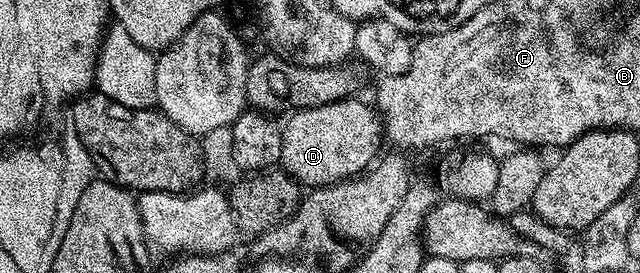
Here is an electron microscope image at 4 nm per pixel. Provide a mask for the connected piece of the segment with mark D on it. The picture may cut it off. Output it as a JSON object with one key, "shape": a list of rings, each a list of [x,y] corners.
{"shape":[[[353,96],[318,108],[298,110],[288,123],[283,123],[280,162],[298,183],[308,188],[331,186],[333,182],[363,175],[377,161],[381,153],[382,118],[371,105],[368,107],[360,100]]]}

